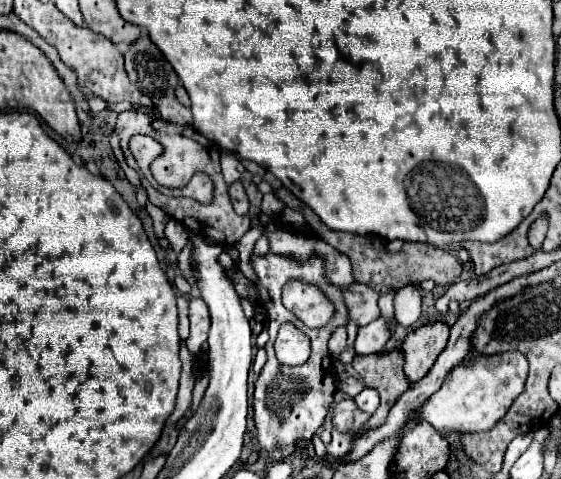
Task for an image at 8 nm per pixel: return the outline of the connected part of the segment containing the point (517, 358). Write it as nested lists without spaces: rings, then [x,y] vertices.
[[[471,349],[459,367],[449,371],[441,389],[419,407],[417,419],[427,421],[435,427],[435,431],[439,431],[441,437],[489,431],[507,413],[513,399],[523,391],[527,369],[529,363],[519,351],[481,355]]]

